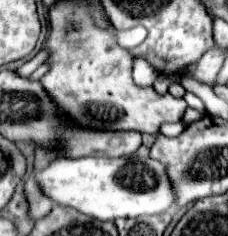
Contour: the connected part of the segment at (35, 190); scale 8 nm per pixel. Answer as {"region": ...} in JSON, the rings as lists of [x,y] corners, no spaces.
{"region":[[[28,179],[24,185],[24,195],[28,201],[28,215],[30,219],[42,219],[44,215],[48,215],[48,211],[52,211],[52,201],[46,199],[40,191],[40,187],[36,185],[34,179]]]}

